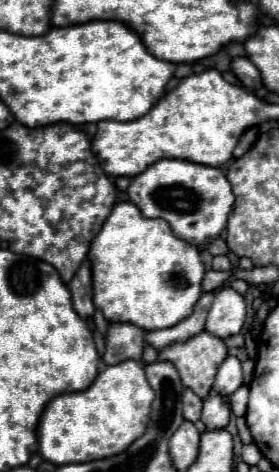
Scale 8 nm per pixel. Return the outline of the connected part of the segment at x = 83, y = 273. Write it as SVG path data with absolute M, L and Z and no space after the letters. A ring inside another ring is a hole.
M83 261L83 265L79 267L79 271L75 273L75 277L71 279L71 283L67 287L71 291L71 301L73 301L75 311L83 319L93 317L95 305L91 301L91 269L89 269L89 261Z

